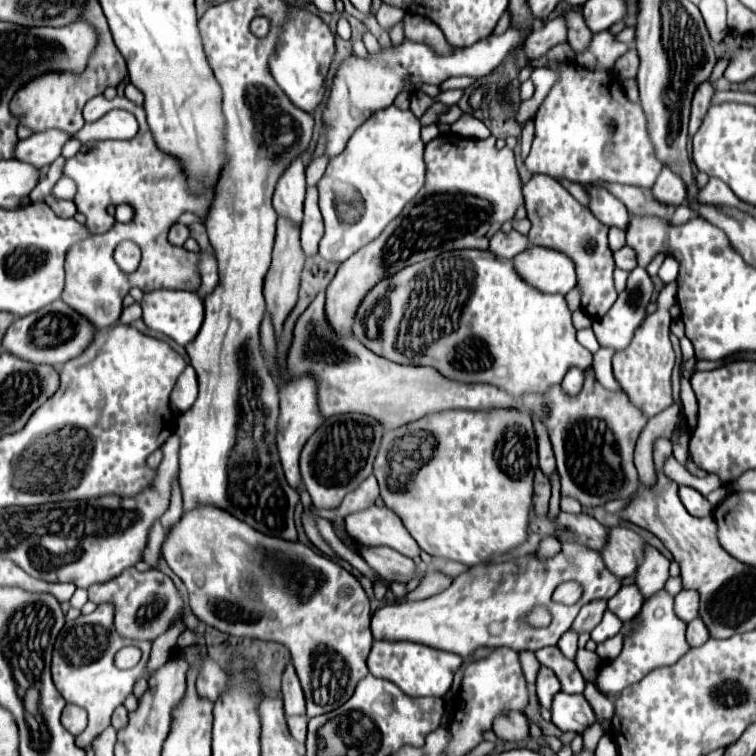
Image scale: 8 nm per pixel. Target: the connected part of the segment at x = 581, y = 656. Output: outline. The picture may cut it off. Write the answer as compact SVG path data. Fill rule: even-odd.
M578 649L576 653L576 665L578 669L584 673L586 681L594 681L596 683L596 675L598 675L598 665L600 665L600 657L588 649Z

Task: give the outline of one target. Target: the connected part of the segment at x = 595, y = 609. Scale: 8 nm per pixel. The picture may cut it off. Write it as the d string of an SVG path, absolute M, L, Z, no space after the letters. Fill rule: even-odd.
M594 599L594 603L588 603L580 609L578 617L572 623L572 629L578 633L592 631L600 623L604 611L606 611L606 599Z

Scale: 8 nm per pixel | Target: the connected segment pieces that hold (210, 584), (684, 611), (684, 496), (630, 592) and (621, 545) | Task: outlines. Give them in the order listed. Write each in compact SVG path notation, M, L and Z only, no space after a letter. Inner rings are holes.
M196 507L196 511L184 513L180 521L170 527L162 543L162 557L188 587L190 609L200 621L228 635L272 639L290 649L306 695L308 717L340 707L352 697L356 683L368 675L366 657L372 647L370 599L354 575L332 559L314 553L308 545L264 535L218 507ZM326 653L334 657L334 663L328 663L328 679L316 671L318 657Z
M682 589L676 597L674 597L674 609L676 609L676 615L682 619L682 621L692 621L694 617L698 617L698 593L696 591L688 591L688 589Z
M680 487L680 501L684 503L686 511L694 517L710 517L714 507L708 503L708 499L704 495L700 495L696 489L692 487Z
M626 585L626 587L620 587L620 591L608 601L608 609L624 623L628 623L640 613L642 603L644 603L644 597L640 595L640 589L636 585Z
M610 527L608 543L600 549L604 565L616 577L630 577L636 573L636 567L642 559L644 539L626 527Z

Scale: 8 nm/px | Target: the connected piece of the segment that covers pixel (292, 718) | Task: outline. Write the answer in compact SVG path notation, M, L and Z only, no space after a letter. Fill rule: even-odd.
M288 715L286 717L288 721L288 729L292 733L292 737L300 743L306 741L306 723L308 723L308 717L306 715Z

